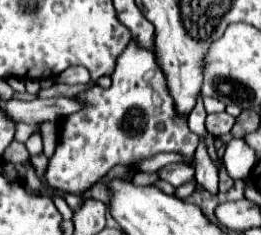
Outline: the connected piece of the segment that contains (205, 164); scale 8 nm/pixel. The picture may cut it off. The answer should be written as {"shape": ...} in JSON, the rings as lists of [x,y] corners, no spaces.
{"shape":[[[200,139],[200,145],[196,149],[194,169],[196,169],[196,181],[198,181],[198,185],[202,185],[206,191],[218,195],[218,169],[216,169],[216,165],[212,163],[212,159],[208,155],[204,139]]]}

